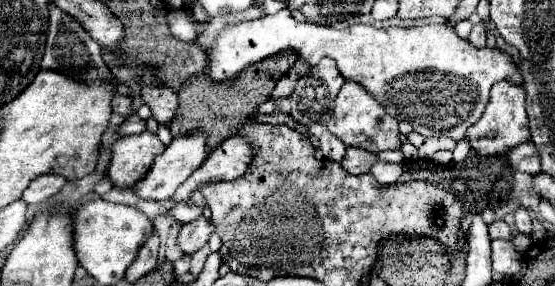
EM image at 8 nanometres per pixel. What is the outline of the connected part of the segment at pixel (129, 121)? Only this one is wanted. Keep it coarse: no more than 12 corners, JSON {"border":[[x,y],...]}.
{"border":[[127,116],[117,128],[119,138],[145,130],[145,120]]}

